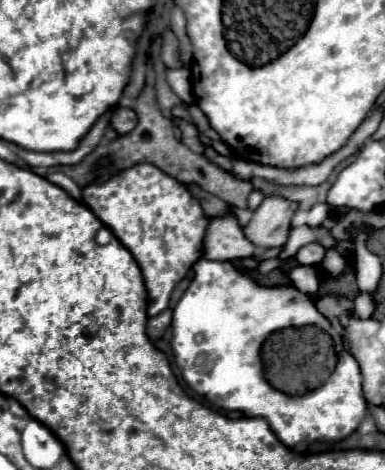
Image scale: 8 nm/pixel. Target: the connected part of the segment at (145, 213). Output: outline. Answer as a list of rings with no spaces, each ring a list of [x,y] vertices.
[[[137,163],[103,183],[87,185],[81,197],[139,263],[149,293],[149,317],[163,313],[169,307],[173,287],[205,251],[205,233],[211,219],[205,215],[199,199],[181,181],[151,163]]]

